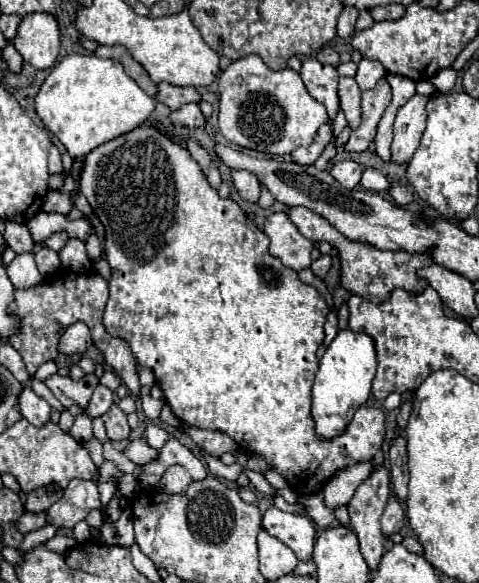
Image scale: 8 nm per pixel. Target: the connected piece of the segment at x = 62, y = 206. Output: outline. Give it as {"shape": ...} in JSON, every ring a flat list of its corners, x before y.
{"shape":[[49,192,47,200,43,204,43,210,47,212,59,212,59,214,69,214,69,210,73,208,69,196,61,194,61,192]]}

